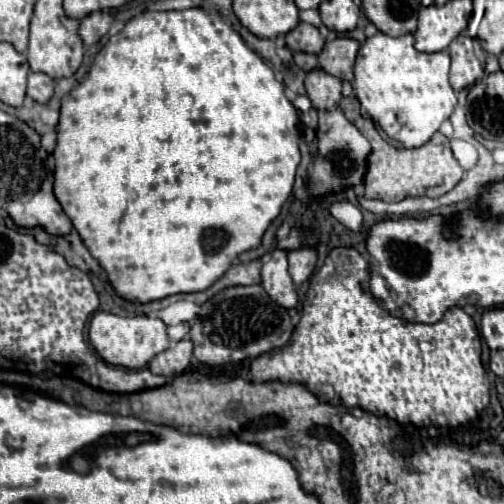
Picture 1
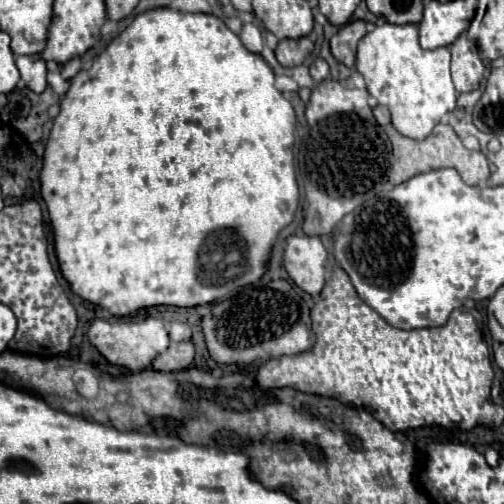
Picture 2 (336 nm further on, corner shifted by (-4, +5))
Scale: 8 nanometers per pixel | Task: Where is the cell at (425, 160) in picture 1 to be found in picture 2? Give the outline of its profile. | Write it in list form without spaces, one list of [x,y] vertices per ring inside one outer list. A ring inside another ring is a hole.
[[[377,106],[373,108],[373,114],[375,114],[375,120],[379,122],[379,126],[387,132],[391,144],[393,144],[393,164],[391,164],[391,174],[389,174],[389,182],[391,184],[401,184],[417,174],[423,174],[423,172],[429,172],[429,170],[437,170],[437,168],[457,168],[457,172],[463,176],[463,180],[467,184],[479,184],[483,180],[489,178],[489,162],[485,158],[483,152],[477,152],[477,150],[467,150],[459,136],[455,134],[455,130],[451,126],[443,126],[443,124],[437,124],[435,130],[421,142],[417,140],[411,140],[403,134],[399,134],[393,124],[391,124],[391,116],[387,112],[387,108],[383,106]]]

